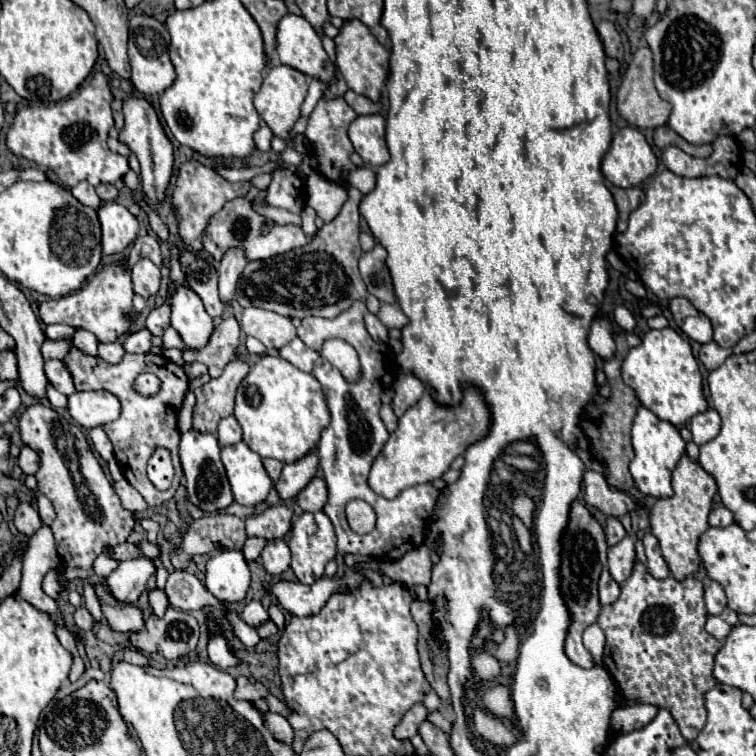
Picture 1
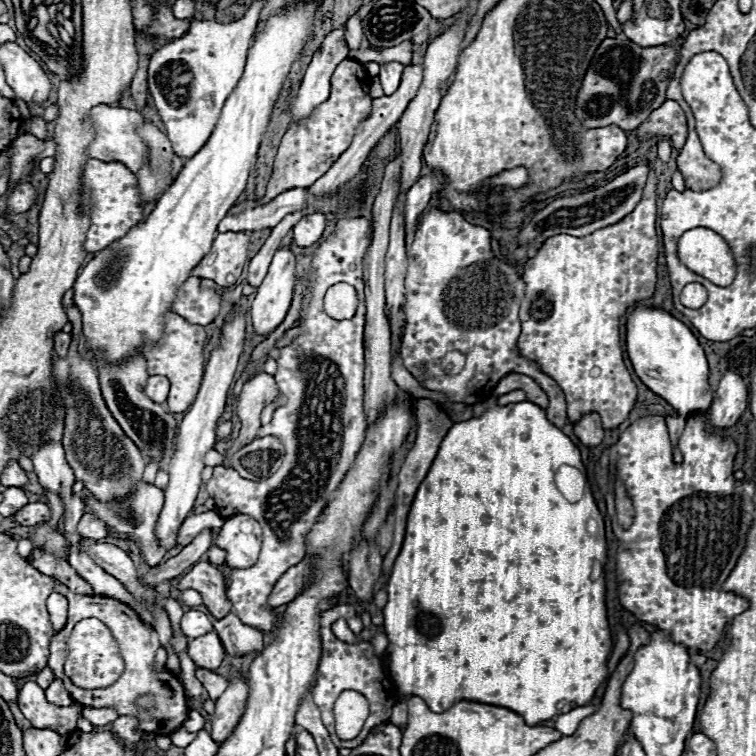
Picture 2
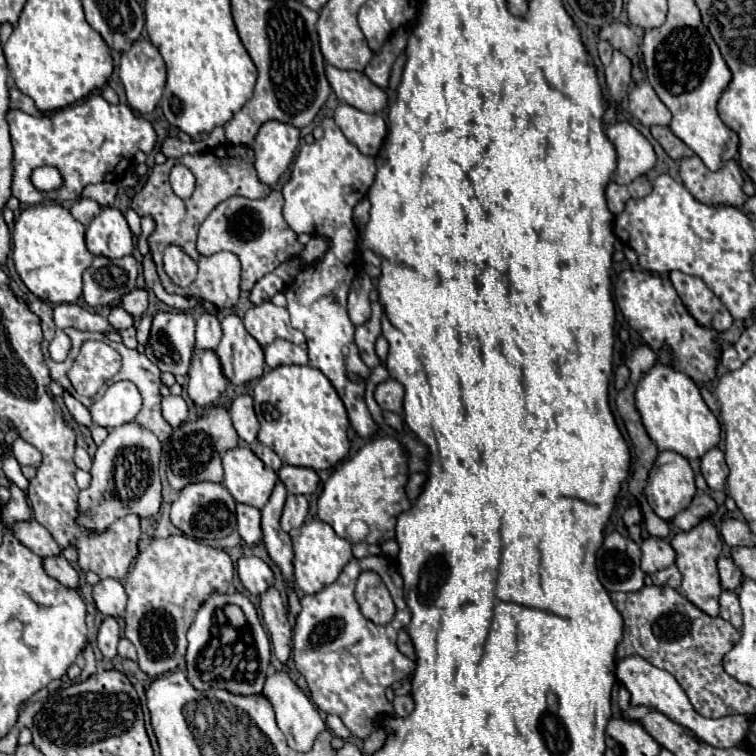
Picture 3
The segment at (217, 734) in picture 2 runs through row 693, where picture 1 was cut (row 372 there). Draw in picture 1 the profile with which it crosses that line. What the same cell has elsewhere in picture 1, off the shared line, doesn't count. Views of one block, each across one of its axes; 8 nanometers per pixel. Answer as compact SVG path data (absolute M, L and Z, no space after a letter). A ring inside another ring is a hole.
M232 360L220 378L210 380L206 386L196 388L196 406L192 418L192 430L216 434L216 426L222 418L230 416L234 410L234 396L248 374L250 366L240 360Z

